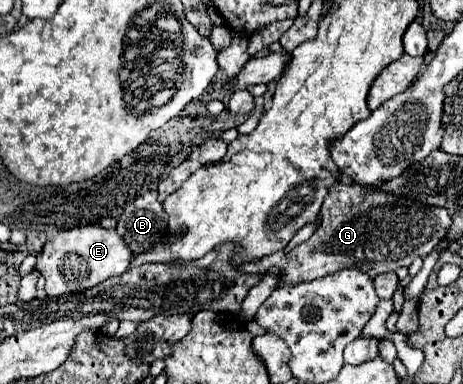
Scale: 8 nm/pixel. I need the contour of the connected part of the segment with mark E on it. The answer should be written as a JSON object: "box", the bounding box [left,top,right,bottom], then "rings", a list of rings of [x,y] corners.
{"box":[36,225,132,297],"rings":[[[84,225],[64,231],[46,241],[42,253],[38,255],[36,269],[46,279],[46,293],[58,297],[70,291],[84,291],[90,289],[108,277],[122,275],[132,259],[132,251],[118,239],[114,229],[104,229],[100,225]]]}

